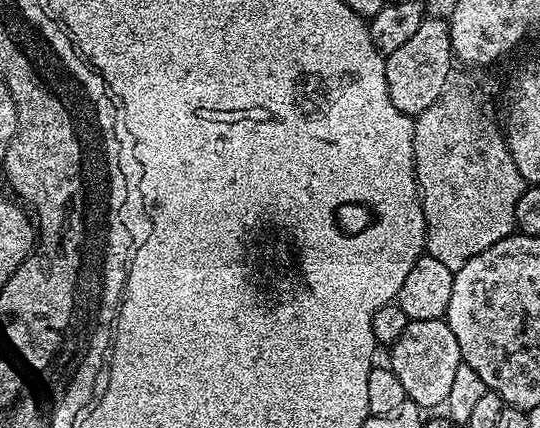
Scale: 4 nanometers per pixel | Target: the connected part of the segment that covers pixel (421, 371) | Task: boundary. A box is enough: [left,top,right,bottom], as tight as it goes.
[388,319,462,410]

